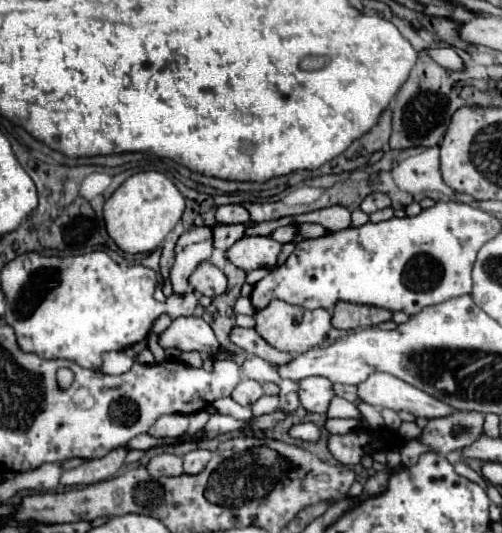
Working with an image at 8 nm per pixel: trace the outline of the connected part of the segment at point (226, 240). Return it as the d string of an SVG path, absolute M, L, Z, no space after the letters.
M214 225L214 247L226 251L246 233L246 225Z

